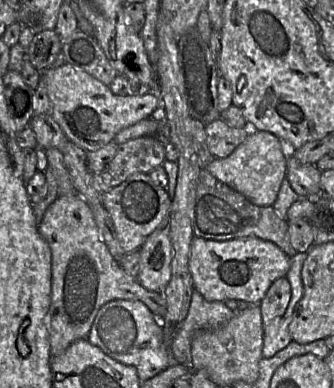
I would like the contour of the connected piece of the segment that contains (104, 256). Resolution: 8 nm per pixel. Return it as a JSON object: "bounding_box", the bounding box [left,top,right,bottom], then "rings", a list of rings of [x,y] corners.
{"bounding_box":[38,196,167,356],"rings":[[[58,196],[45,211],[38,228],[51,251],[51,303],[48,312],[51,356],[60,355],[74,341],[87,338],[99,309],[112,300],[143,302],[163,327],[167,311],[164,293],[145,288],[124,271],[102,239],[92,206],[82,196]]]}

